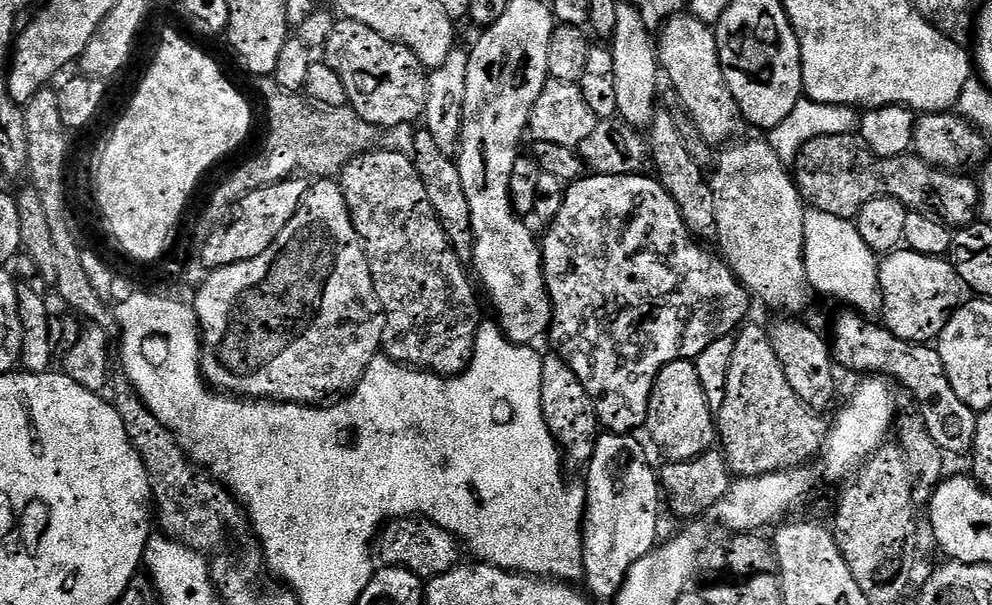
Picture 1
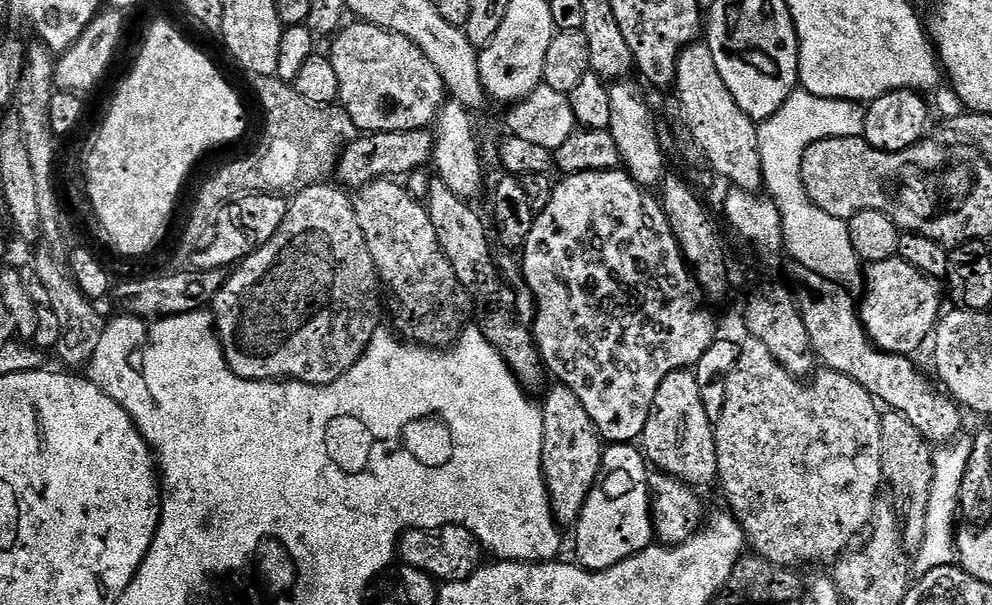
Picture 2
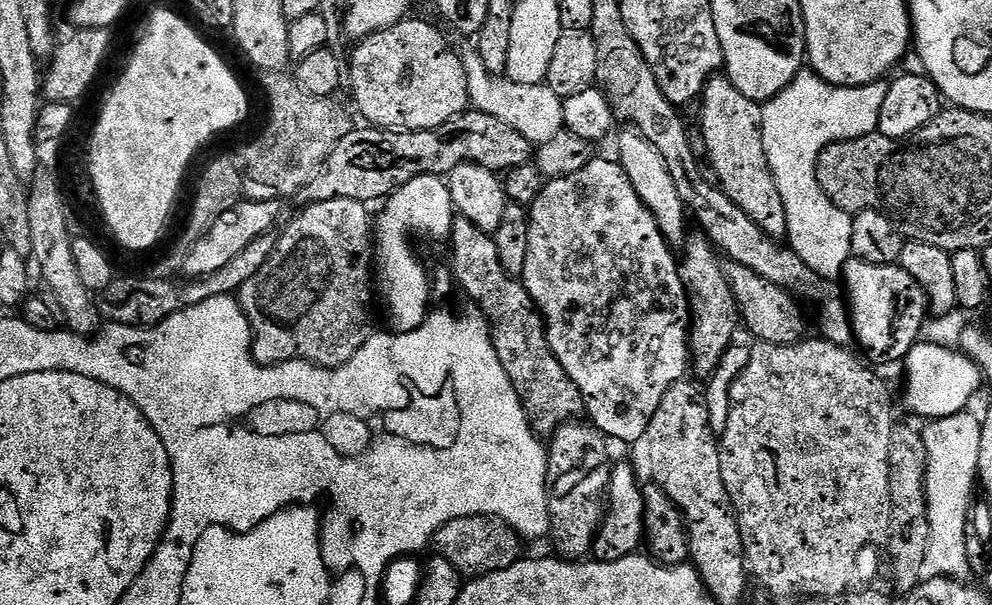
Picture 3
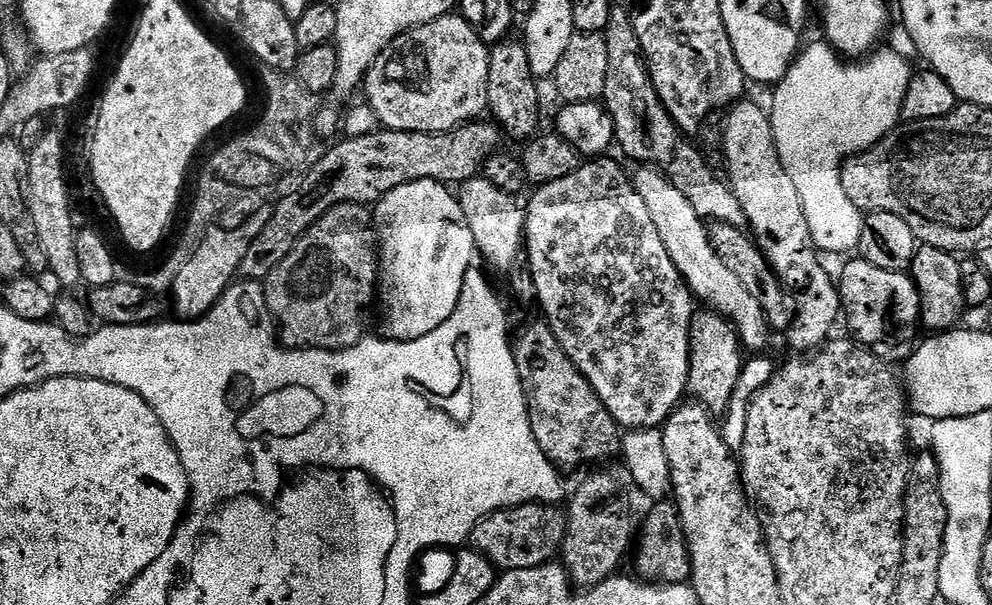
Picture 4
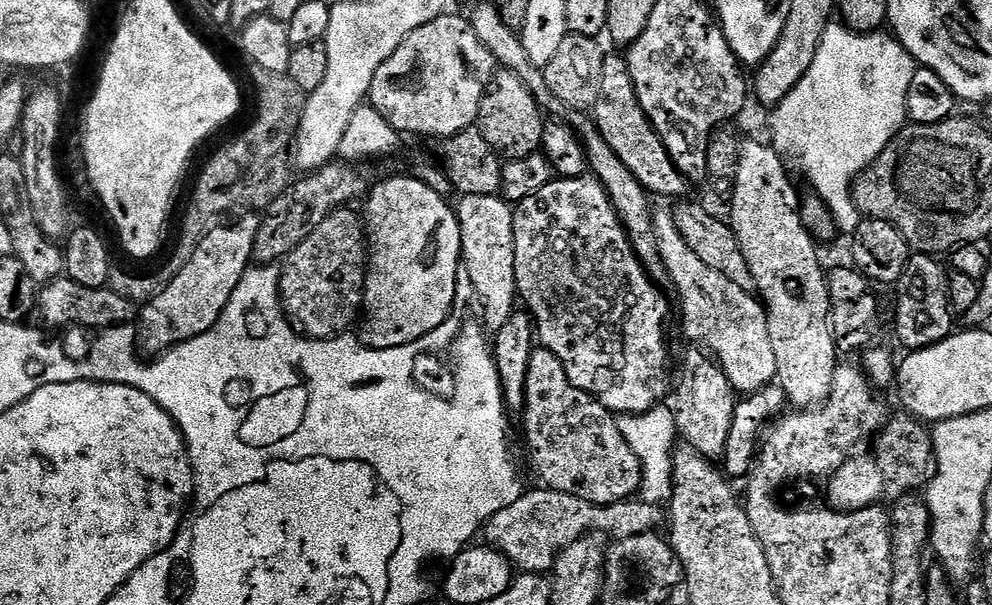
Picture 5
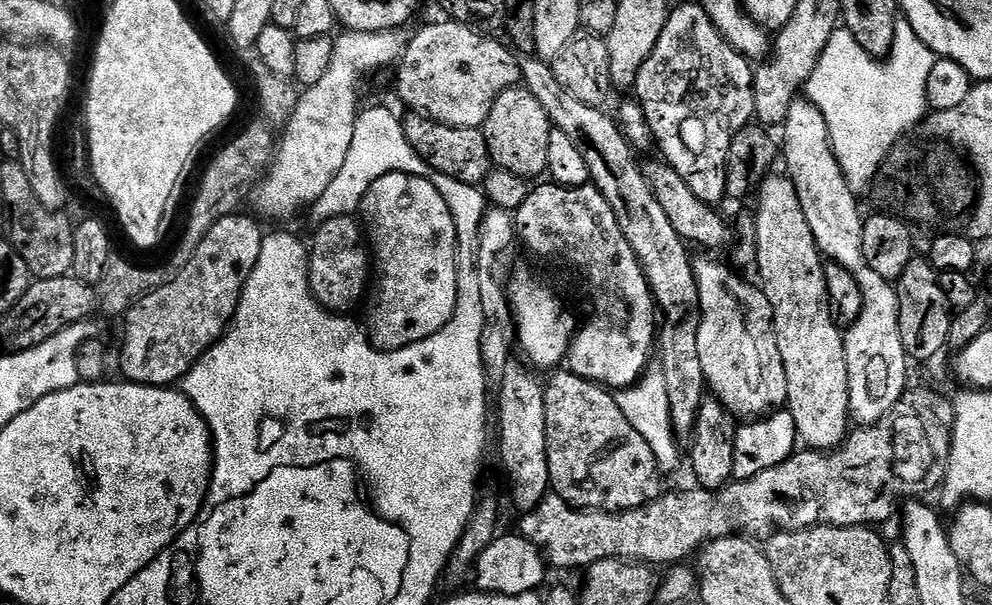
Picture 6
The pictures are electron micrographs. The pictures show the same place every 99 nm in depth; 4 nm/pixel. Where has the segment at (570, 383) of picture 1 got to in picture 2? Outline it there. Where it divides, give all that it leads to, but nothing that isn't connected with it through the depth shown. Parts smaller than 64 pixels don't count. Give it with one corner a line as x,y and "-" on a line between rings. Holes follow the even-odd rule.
556,388
542,400
544,413
544,479
557,521
575,521
600,479
605,441
592,421
583,399
568,388

